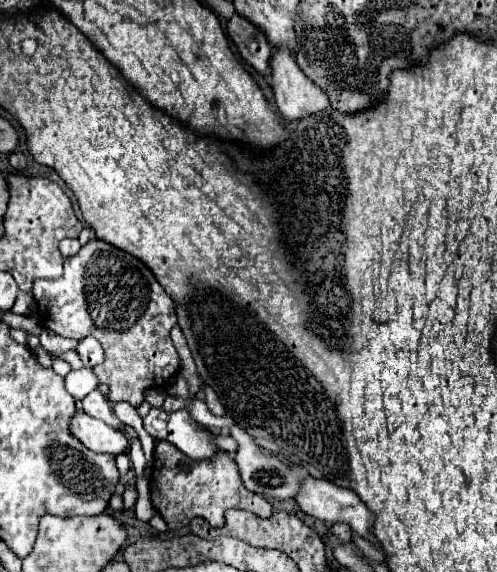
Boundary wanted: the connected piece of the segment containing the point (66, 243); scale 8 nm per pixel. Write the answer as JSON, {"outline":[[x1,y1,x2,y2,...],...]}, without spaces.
{"outline":[[65,238,63,242,59,242,59,250,63,254,63,258,69,258,69,256,75,256,79,252,81,244,77,238]]}

